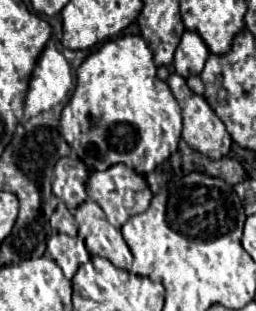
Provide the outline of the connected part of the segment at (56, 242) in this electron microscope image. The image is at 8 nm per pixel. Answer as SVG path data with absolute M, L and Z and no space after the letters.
M57 233L47 241L46 252L51 255L59 267L63 269L63 275L71 279L79 265L90 261L91 254L87 251L84 241L79 237L70 237L63 233Z

